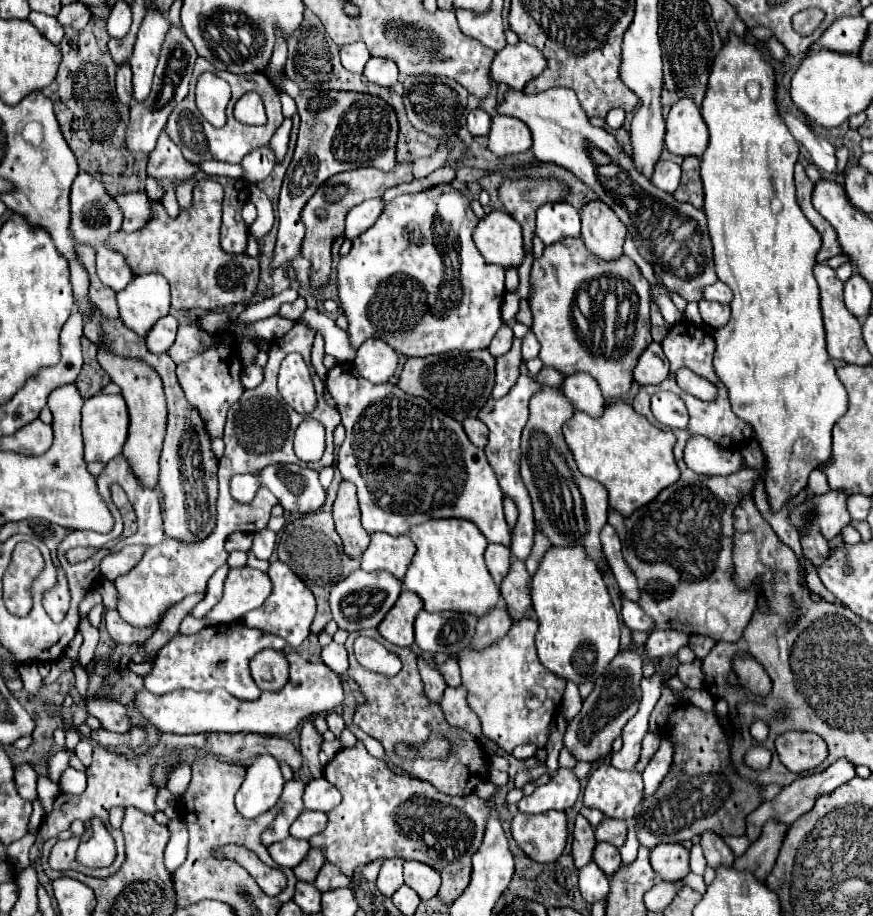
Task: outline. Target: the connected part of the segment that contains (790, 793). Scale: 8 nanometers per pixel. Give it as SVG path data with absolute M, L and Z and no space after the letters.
M837 760L835 764L831 764L829 768L825 768L823 772L817 772L817 774L805 776L805 778L801 778L801 780L795 780L793 784L785 786L783 792L781 792L777 798L763 802L755 812L751 812L751 814L747 816L747 838L749 838L749 840L757 840L759 834L761 834L761 826L763 826L767 820L771 820L771 818L783 820L785 824L793 824L799 816L803 816L805 812L809 812L809 810L815 806L815 800L817 800L817 798L821 798L823 794L831 794L837 786L845 784L845 782L851 780L853 776L855 776L855 766L851 766L851 762L847 762L847 760Z

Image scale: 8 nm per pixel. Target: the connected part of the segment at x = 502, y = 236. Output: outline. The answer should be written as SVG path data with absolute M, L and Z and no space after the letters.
M501 210L489 212L473 230L473 242L491 264L519 266L525 258L521 226Z

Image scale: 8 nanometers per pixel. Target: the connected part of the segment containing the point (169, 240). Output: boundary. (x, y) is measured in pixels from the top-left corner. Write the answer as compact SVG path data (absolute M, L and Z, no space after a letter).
M199 180L195 184L193 193L193 206L187 212L181 210L177 218L167 216L165 208L161 202L151 202L153 204L153 218L147 222L143 228L137 232L125 234L119 232L111 236L109 248L117 248L125 256L125 260L131 264L135 274L147 274L147 272L157 272L167 278L171 286L171 304L173 308L201 308L201 310L217 310L233 304L249 304L257 284L259 284L259 258L253 258L249 254L227 254L220 246L220 227L223 204L223 186L215 180Z

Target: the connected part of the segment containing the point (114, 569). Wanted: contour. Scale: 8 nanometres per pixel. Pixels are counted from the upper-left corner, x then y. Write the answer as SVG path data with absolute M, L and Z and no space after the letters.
M125 546L125 548L119 550L119 552L107 554L107 556L101 560L101 574L103 574L107 580L113 582L117 576L127 574L131 568L135 568L135 564L141 560L143 552L145 552L145 548Z

